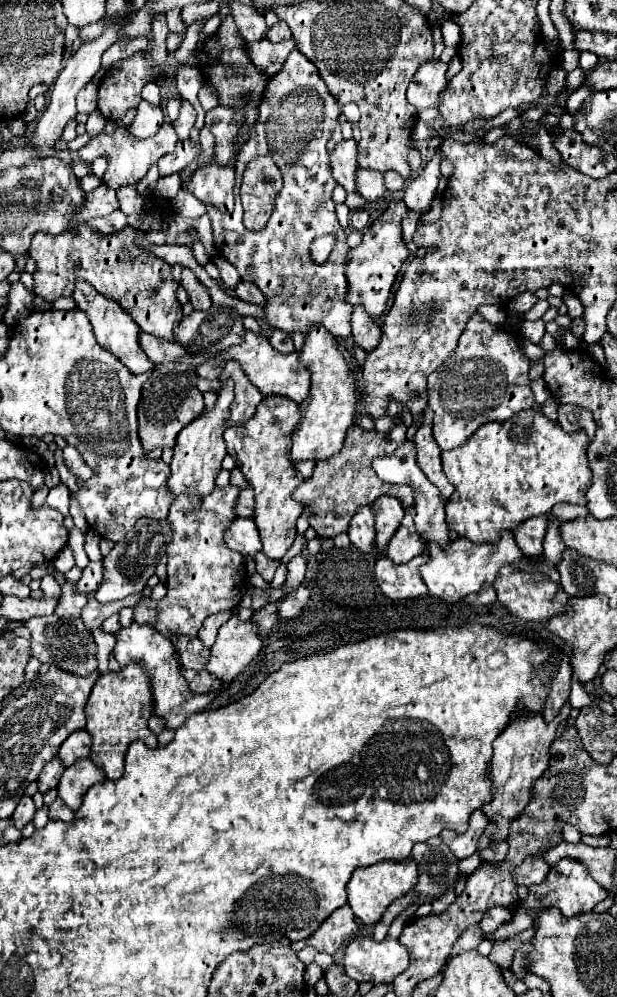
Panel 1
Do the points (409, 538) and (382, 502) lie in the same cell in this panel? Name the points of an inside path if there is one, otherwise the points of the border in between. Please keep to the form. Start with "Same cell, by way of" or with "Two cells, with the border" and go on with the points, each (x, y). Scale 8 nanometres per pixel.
Two cells, with the border (383, 554), (391, 537), (401, 526), (404, 508)

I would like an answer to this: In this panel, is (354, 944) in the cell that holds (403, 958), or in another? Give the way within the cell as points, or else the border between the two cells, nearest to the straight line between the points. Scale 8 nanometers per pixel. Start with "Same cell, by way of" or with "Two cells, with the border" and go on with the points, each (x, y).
Same cell, by way of (356, 952)

